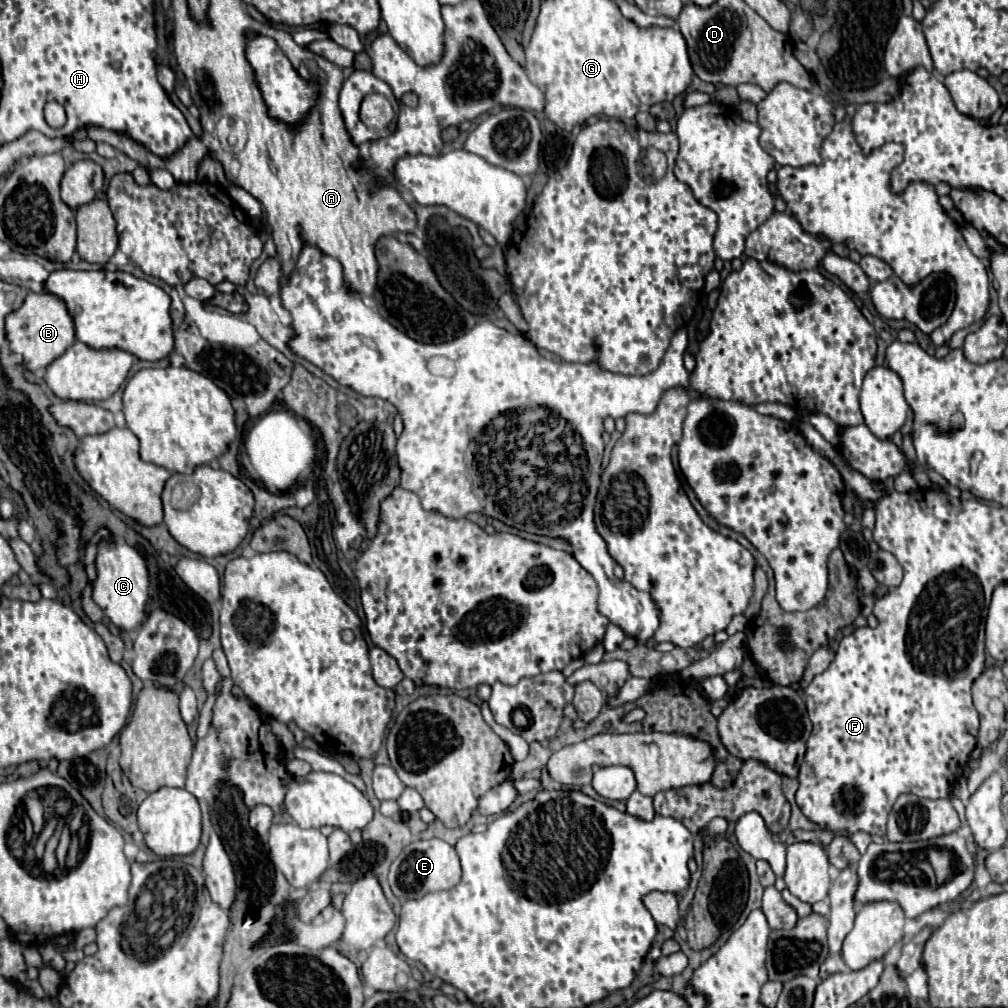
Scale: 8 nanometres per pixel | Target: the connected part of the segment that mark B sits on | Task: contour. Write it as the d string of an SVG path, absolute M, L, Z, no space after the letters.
M28 293L22 307L6 317L6 337L10 341L10 351L24 357L24 367L36 371L50 365L60 357L74 341L74 321L66 309L66 303L54 293Z

